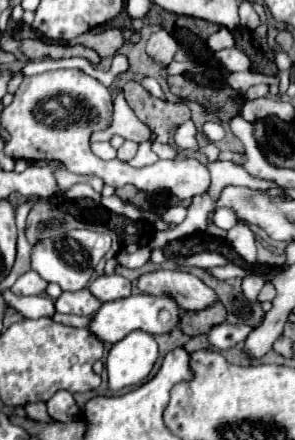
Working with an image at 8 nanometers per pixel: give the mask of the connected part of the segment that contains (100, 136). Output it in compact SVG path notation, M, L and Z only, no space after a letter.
M119 92L117 98L115 98L115 116L113 116L113 124L103 130L103 132L97 132L95 136L91 136L91 140L109 140L111 136L123 136L125 140L133 140L133 142L145 142L149 140L151 136L151 130L137 120L137 116L131 112L131 108L127 106L123 94Z

